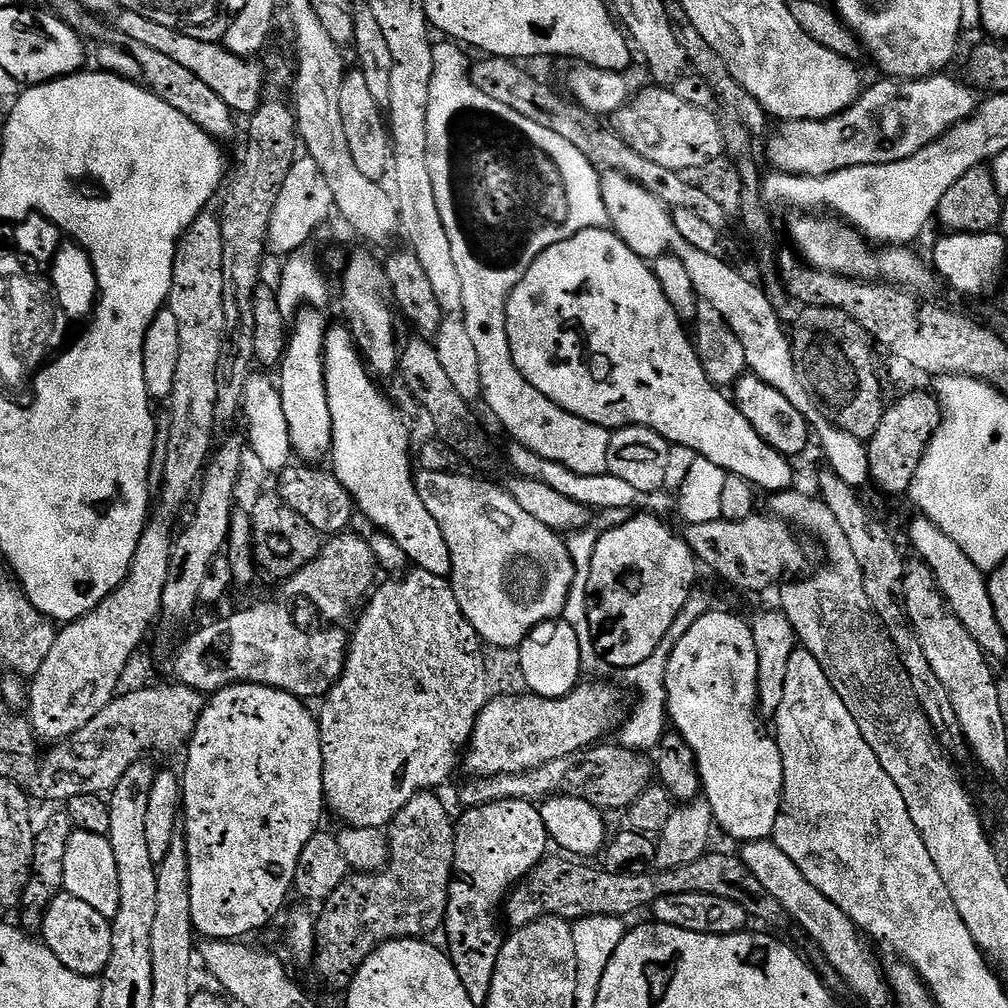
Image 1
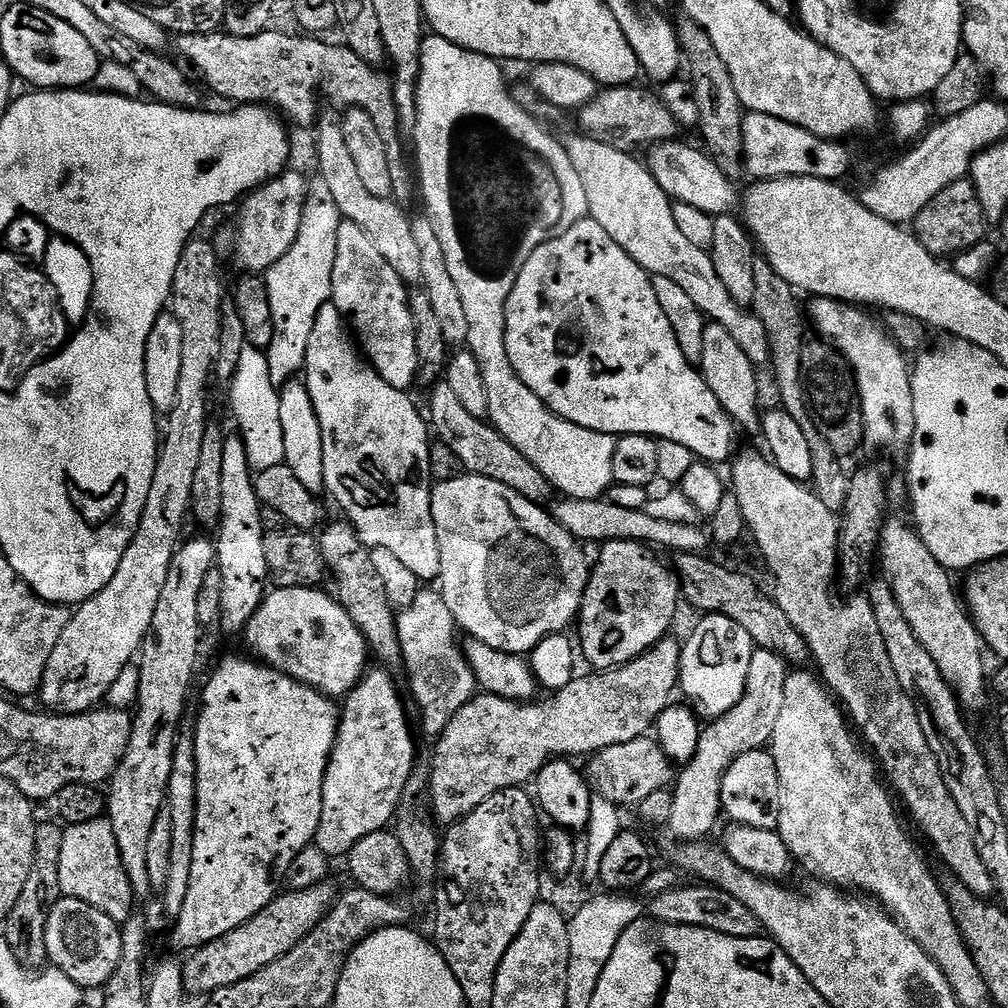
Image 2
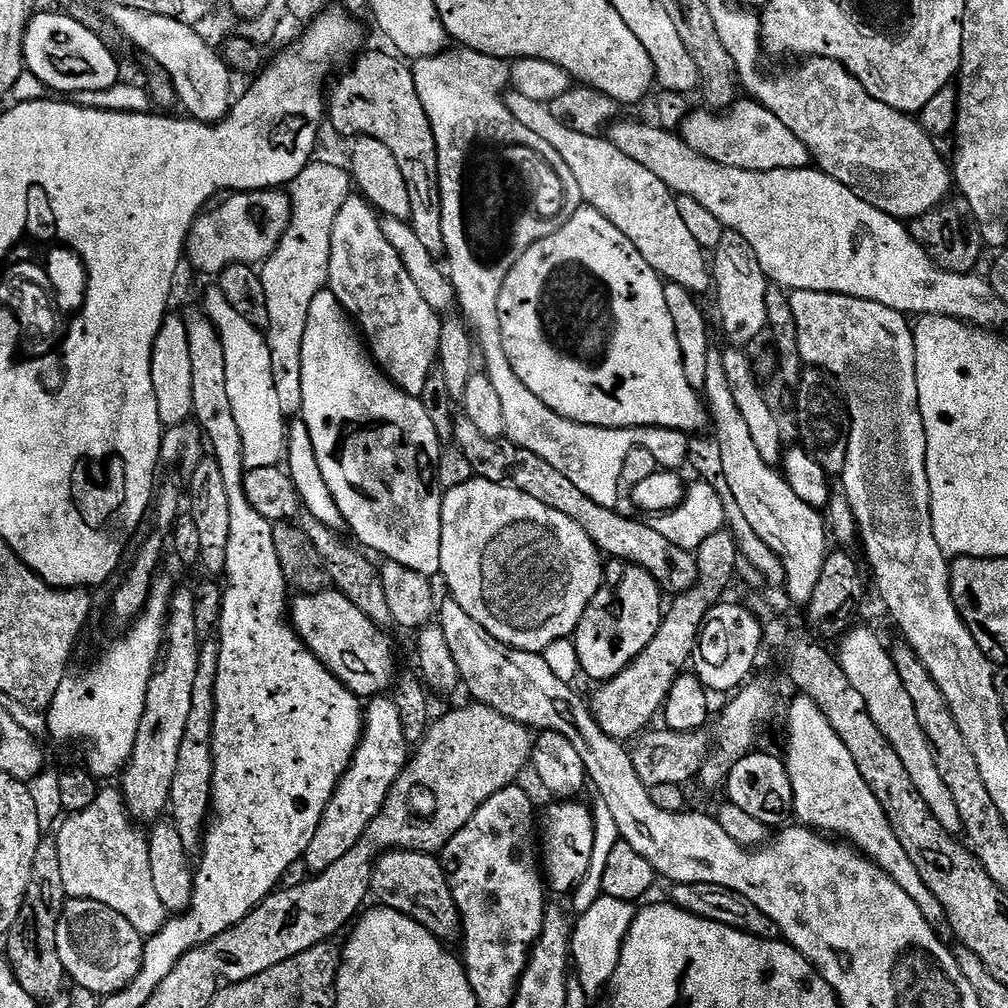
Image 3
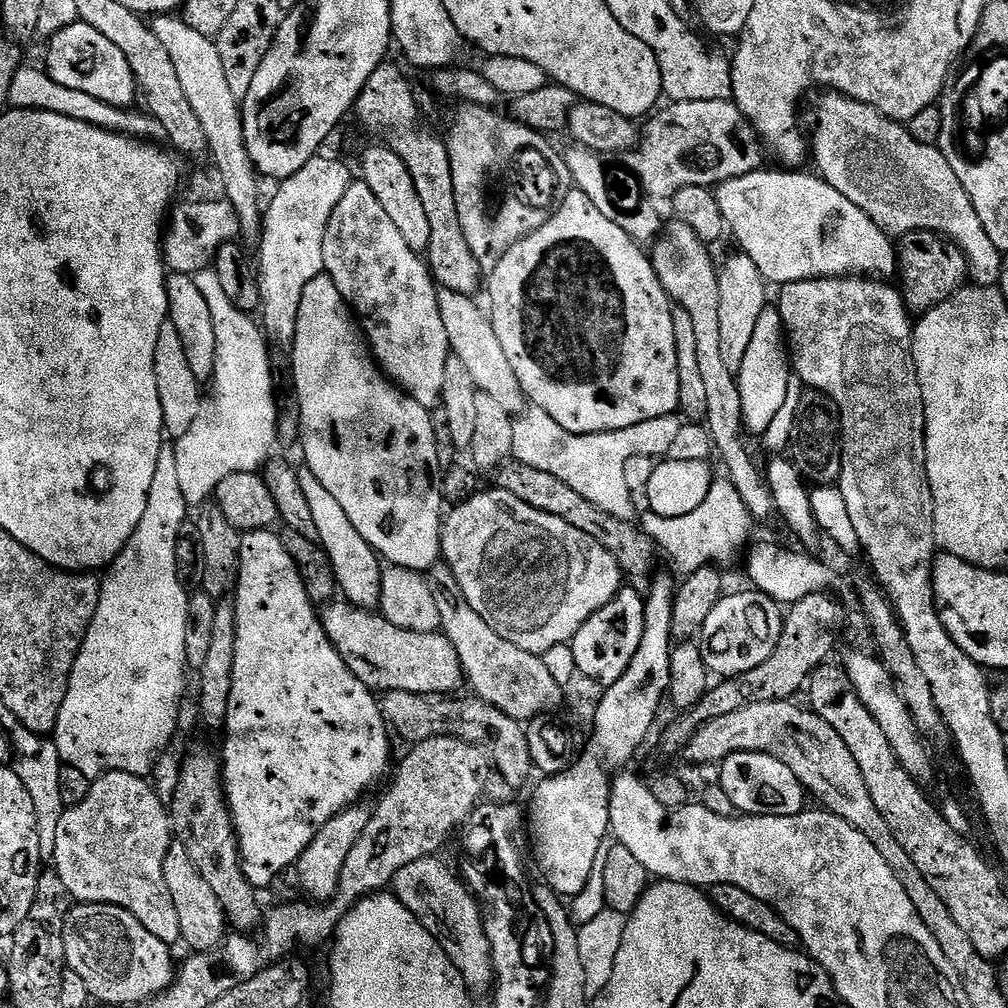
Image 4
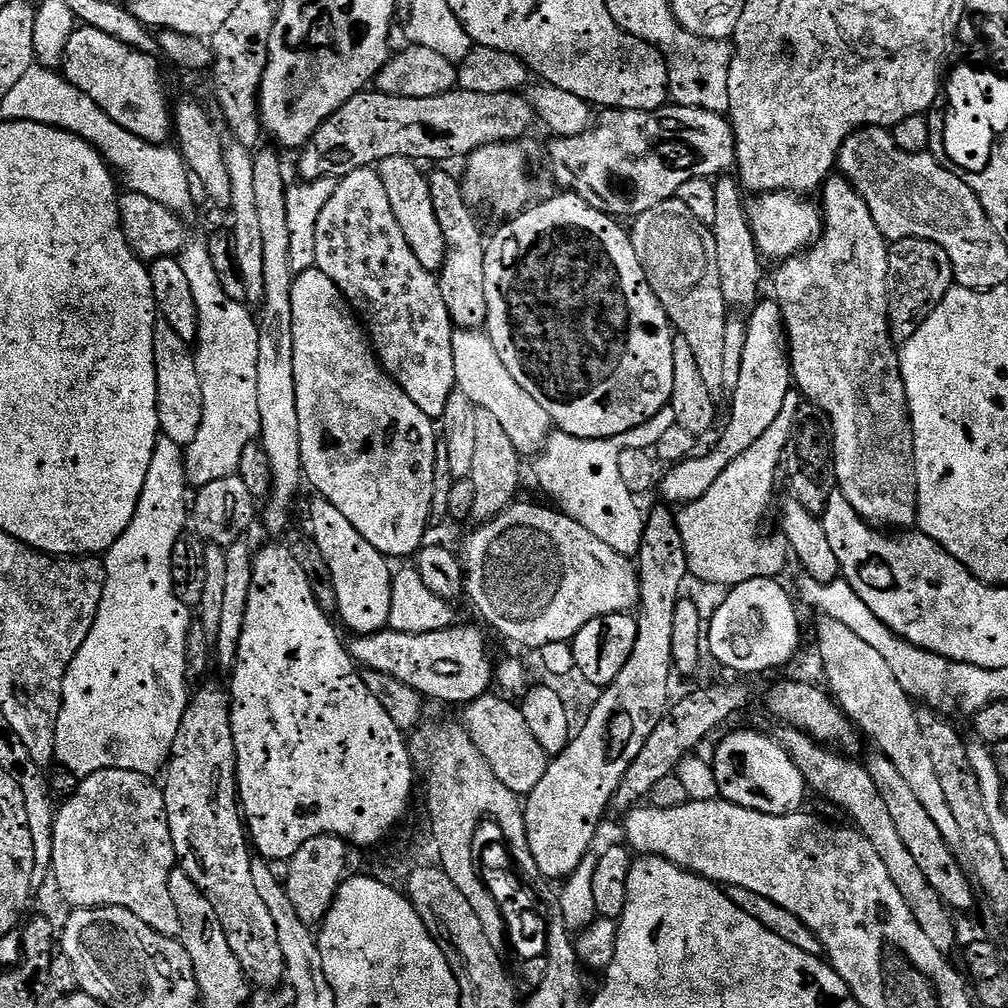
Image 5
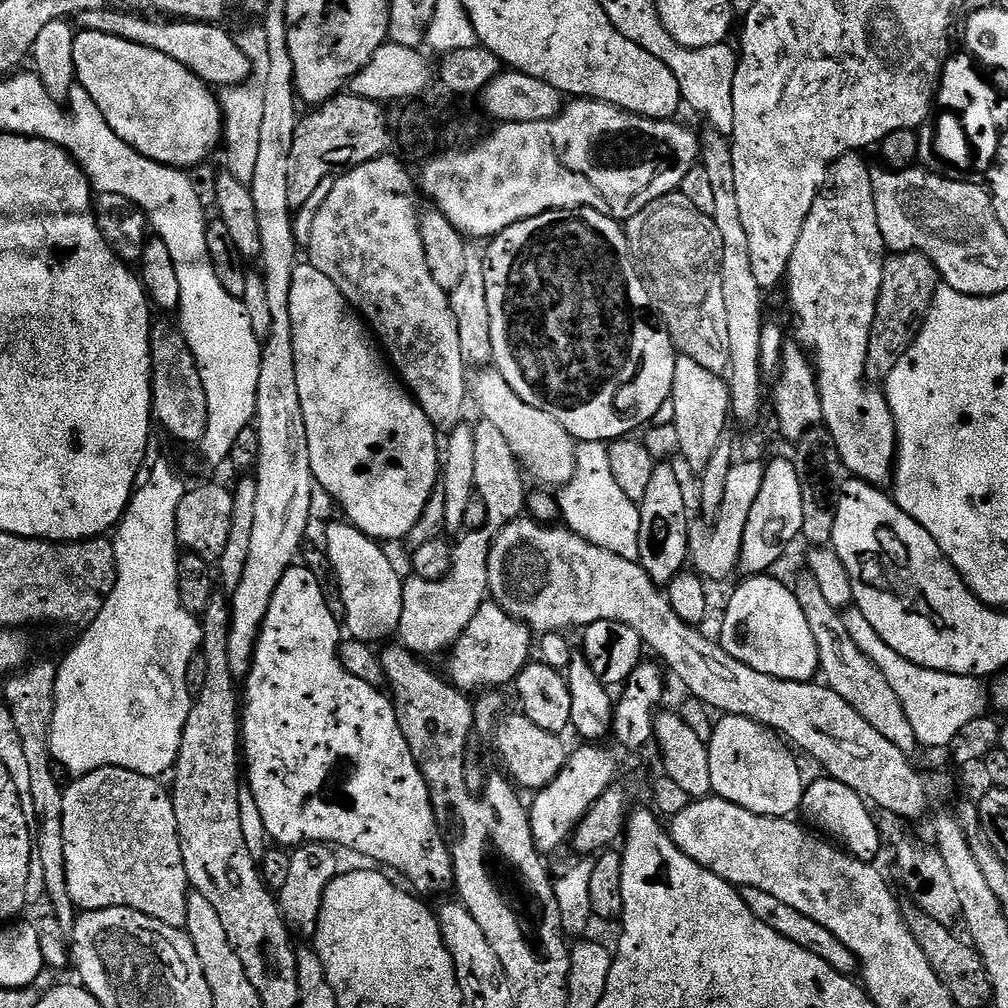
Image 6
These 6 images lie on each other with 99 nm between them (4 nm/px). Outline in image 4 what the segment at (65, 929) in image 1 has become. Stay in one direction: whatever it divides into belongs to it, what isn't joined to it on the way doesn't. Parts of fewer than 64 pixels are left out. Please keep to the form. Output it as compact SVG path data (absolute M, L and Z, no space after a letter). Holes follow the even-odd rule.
M82 904L68 908L64 917L64 959L67 967L85 982L92 998L100 999L104 1004L143 1005L145 1000L165 992L172 985L174 964L172 968L173 949L154 938L138 918L113 904Z

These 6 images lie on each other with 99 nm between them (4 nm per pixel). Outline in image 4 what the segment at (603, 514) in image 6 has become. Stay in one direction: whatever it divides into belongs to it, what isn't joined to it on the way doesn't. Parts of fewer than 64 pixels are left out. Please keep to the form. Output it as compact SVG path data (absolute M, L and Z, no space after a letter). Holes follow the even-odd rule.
M535 406L521 411L512 422L511 455L526 466L534 466L534 470L546 470L546 474L554 474L561 482L566 482L570 490L576 490L592 502L598 510L618 520L635 521L638 509L634 501L634 493L626 486L626 462L632 456L667 457L678 430L685 421L679 415L650 418L650 422L638 422L638 426L630 426L626 430L613 432L595 432L589 436L567 432L546 410Z

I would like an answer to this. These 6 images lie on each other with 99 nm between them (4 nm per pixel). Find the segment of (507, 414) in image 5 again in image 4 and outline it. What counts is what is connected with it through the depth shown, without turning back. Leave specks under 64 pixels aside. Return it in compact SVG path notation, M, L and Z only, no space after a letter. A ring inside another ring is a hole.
M440 288L436 298L451 355L462 358L476 391L490 394L509 414L519 413L525 407L526 397L520 390L518 378L514 378L510 362L506 362L506 353L502 351L502 342L498 342L498 334L494 334L489 313L483 307L480 309L472 296L463 296L449 288Z

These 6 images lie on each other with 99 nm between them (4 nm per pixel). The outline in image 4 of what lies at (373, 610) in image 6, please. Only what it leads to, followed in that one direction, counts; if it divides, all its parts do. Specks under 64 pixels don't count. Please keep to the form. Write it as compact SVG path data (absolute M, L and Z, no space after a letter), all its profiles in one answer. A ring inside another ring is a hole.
M307 466L299 469L299 475L302 491L306 494L307 505L310 506L311 517L314 518L315 529L318 530L316 540L328 556L332 572L336 576L337 589L342 596L344 592L343 599L347 603L353 604L355 608L375 609L380 603L381 561L373 552L372 547L362 538L362 534L358 534L358 530L354 530L354 522L350 522L350 518L346 518L346 510L342 510L342 506L338 506L338 502L334 502L334 494L330 494L326 490L326 486L322 486L322 482L318 482L318 478L314 478L314 474Z

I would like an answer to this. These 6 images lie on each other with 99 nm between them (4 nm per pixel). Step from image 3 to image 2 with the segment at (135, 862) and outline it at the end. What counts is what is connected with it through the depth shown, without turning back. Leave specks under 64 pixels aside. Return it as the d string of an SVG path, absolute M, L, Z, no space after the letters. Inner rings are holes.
M106 818L64 828L58 878L64 896L92 904L114 921L123 922L133 915L134 889L122 866L122 854L114 836L112 823Z

